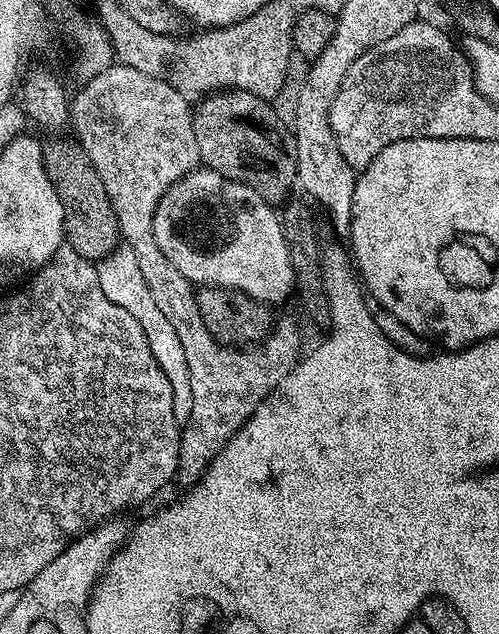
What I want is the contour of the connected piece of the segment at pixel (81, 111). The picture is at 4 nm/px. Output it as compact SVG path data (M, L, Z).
M91 78L81 86L69 101L69 123L71 129L74 128L73 135L90 156L95 171L100 175L111 207L114 208L115 218L119 220L121 239L138 256L138 268L142 268L142 276L150 288L150 296L154 304L158 304L162 316L170 320L174 332L178 332L178 342L182 344L182 352L186 355L192 407L190 420L182 426L176 478L184 488L191 488L200 481L209 464L216 458L217 452L244 427L246 420L262 404L262 400L266 400L266 396L270 396L274 388L278 388L281 380L300 361L300 330L290 319L284 318L281 322L279 319L273 325L272 333L251 348L223 346L214 340L214 336L210 336L210 328L206 328L202 320L195 297L191 293L186 294L187 278L170 263L154 240L153 216L165 195L162 193L162 182L148 186L148 174L136 174L136 160L132 162L130 150L126 150L126 146L122 146L122 150L110 148L110 120L104 118L104 128L100 130L100 106L96 108L96 112L90 110L90 104L100 104L106 100L94 100L94 82Z

